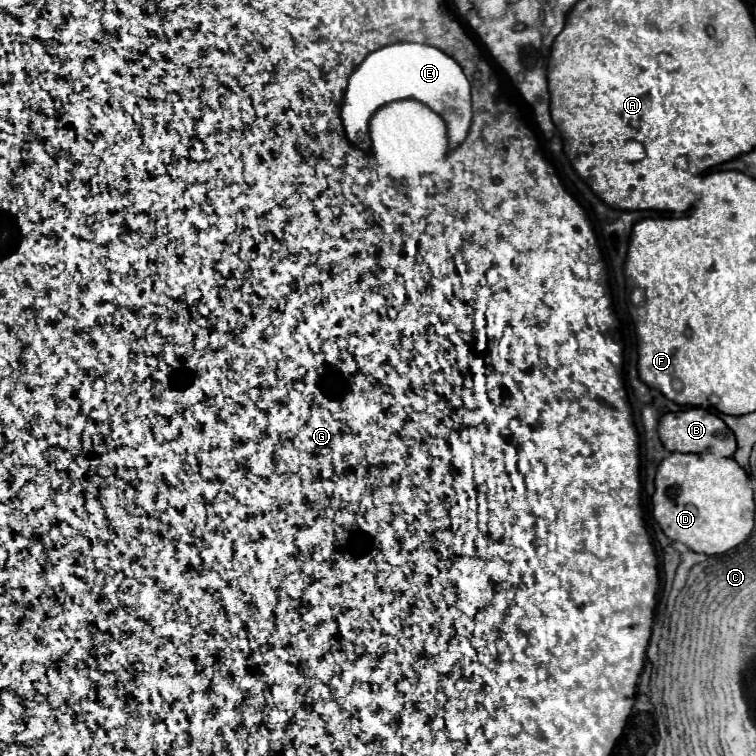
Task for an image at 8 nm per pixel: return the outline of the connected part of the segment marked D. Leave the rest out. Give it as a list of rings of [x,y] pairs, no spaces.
[[[671,452],[657,468],[653,518],[669,540],[679,540],[693,552],[723,554],[741,544],[755,524],[755,500],[748,474],[733,458]]]

